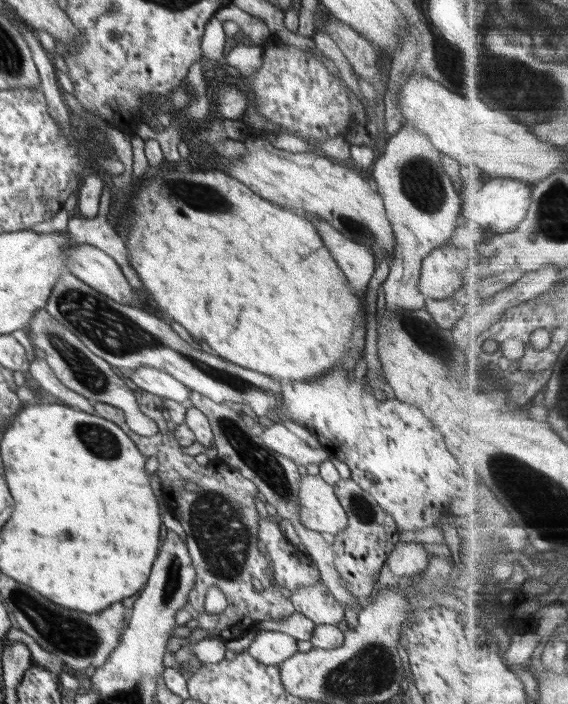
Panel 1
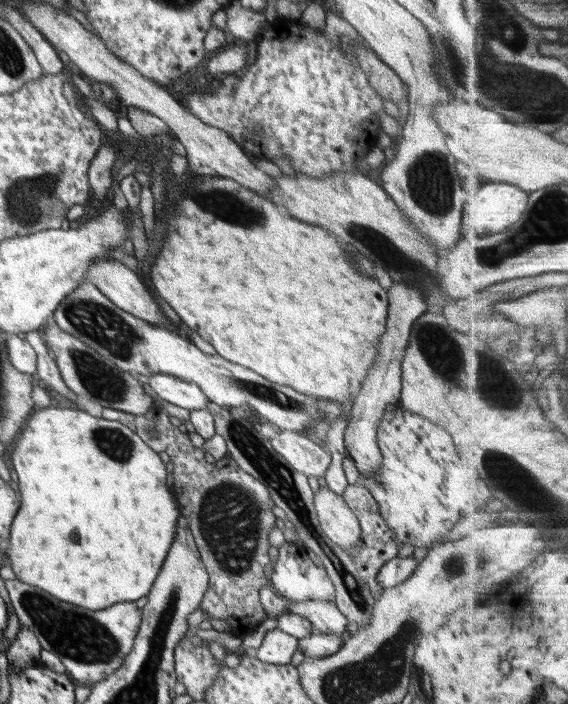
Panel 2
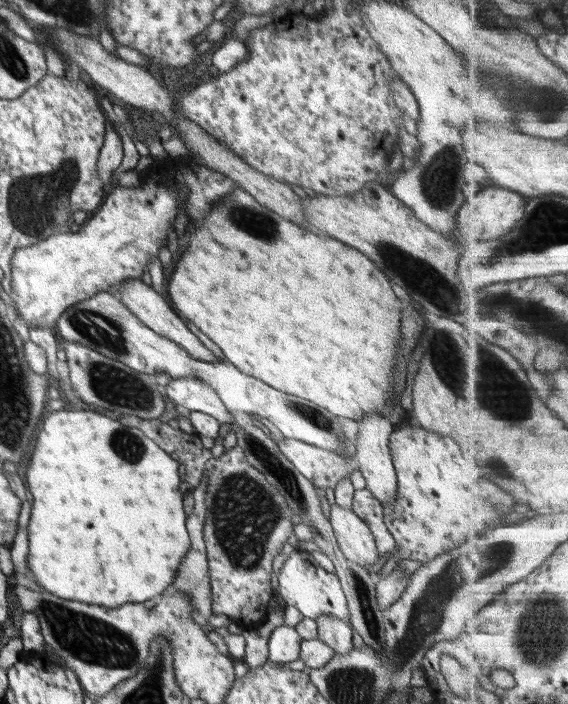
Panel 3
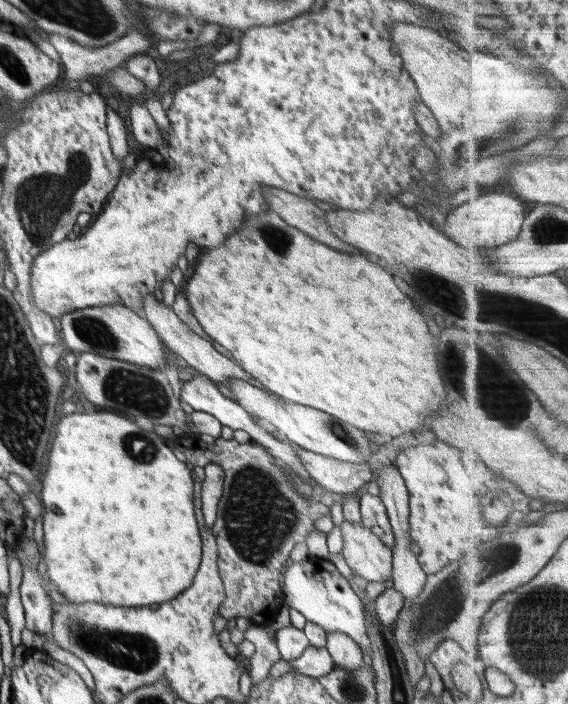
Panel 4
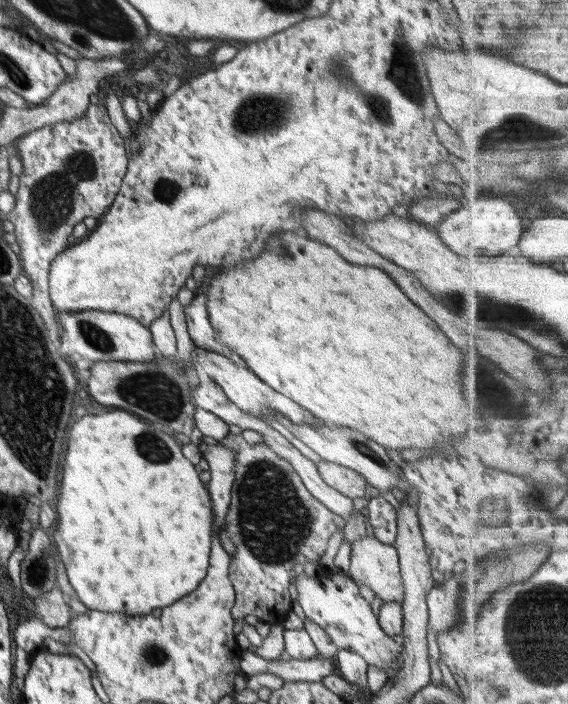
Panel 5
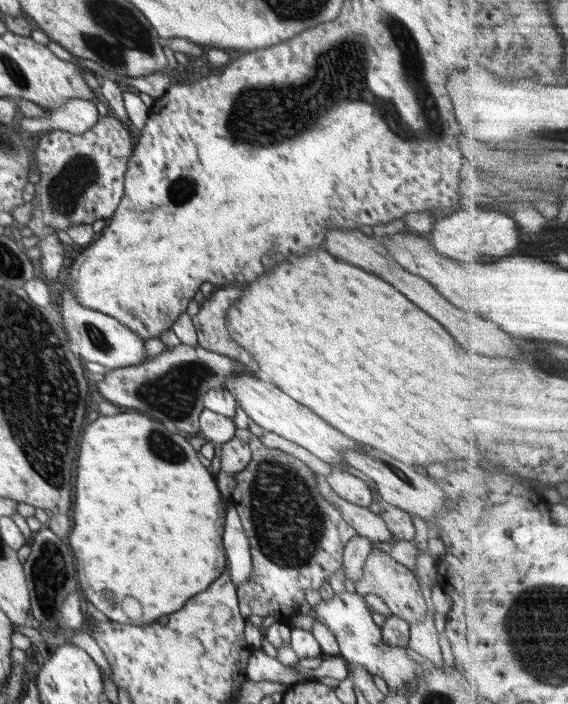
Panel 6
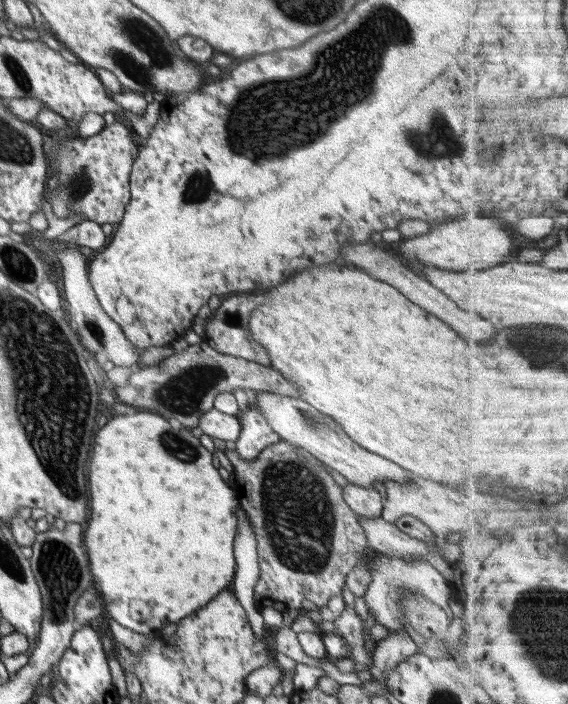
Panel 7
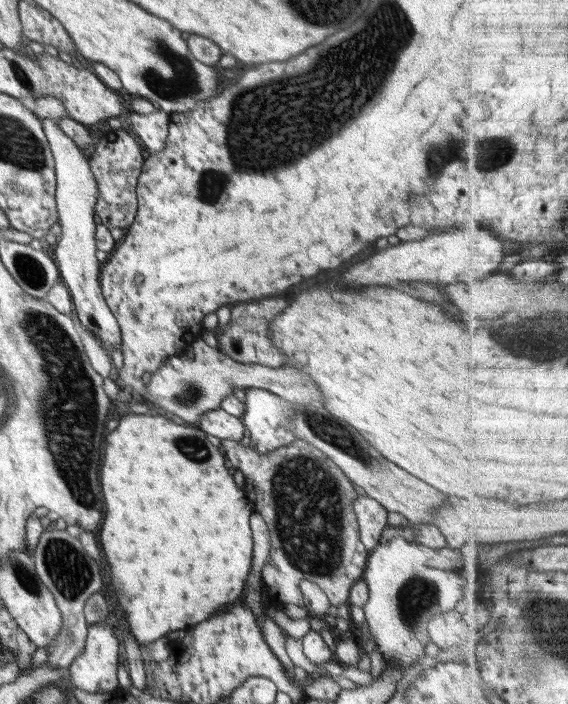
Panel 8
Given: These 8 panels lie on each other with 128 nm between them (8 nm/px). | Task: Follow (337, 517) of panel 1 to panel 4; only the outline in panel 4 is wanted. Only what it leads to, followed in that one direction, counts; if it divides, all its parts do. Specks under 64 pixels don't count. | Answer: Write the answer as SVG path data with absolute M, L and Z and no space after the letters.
M362 522L340 524L344 546L341 554L351 570L362 579L383 582L392 576L393 548L388 548Z

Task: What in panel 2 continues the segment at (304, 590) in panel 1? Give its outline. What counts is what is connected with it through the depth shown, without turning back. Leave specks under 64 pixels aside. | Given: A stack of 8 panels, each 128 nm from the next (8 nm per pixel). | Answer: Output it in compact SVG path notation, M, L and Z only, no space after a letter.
M303 600L294 602L288 612L296 612L307 618L313 626L314 632L334 633L347 636L346 626L349 620L335 606L332 600Z

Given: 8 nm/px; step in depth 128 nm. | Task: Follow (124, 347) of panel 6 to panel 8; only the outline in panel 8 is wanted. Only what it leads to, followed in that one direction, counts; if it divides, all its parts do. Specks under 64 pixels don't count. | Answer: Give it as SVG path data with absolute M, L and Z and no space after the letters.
M44 118L41 126L55 160L56 204L61 226L61 236L57 239L53 257L58 266L63 283L67 286L74 304L74 317L79 328L92 332L94 337L108 350L121 349L121 331L116 317L112 314L100 288L100 271L102 263L96 257L96 180L90 170L87 154L64 130L58 127L56 120Z

